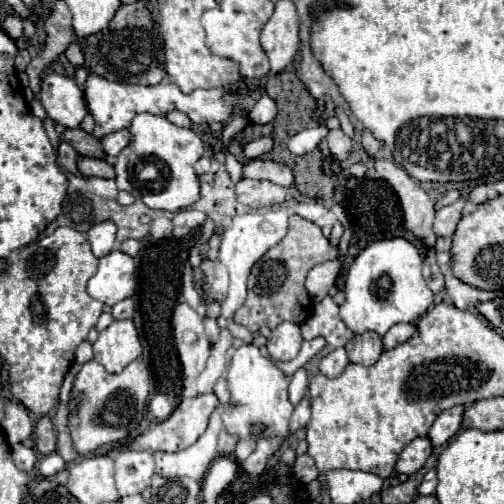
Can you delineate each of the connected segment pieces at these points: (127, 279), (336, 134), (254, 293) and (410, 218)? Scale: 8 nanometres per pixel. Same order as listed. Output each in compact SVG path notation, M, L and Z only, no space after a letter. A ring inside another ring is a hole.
M112 251L98 261L96 275L88 281L88 293L104 305L116 305L134 293L134 259L122 251Z
M332 129L332 131L328 133L328 137L326 137L326 143L328 143L330 153L332 153L338 161L342 161L342 159L346 159L346 157L350 155L352 141L350 141L350 137L348 137L342 129Z
M298 215L290 217L290 229L286 237L272 247L254 267L248 279L248 299L246 303L234 313L234 323L244 325L250 331L258 331L262 325L272 325L276 319L276 325L280 321L292 321L302 323L310 315L310 297L304 289L306 273L326 261L338 257L338 249L334 249L328 239L322 235L320 227L316 227L312 221L306 221Z
M370 157L376 171L394 187L394 191L400 197L400 205L404 211L404 225L424 241L428 249L434 249L438 235L434 233L434 203L424 193L424 189L396 163L386 159Z

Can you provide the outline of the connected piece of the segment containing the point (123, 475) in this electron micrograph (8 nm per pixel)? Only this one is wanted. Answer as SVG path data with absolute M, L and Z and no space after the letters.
M122 449L114 455L116 487L120 497L142 493L154 475L154 455L150 451Z

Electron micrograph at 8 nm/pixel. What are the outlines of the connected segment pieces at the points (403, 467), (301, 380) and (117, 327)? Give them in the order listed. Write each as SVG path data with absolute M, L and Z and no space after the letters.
M416 437L400 453L398 463L396 463L396 471L398 473L406 473L406 475L416 473L426 463L426 459L432 455L432 449L434 447L432 447L432 441L428 437Z
M300 367L294 377L292 377L292 383L288 387L288 395L290 395L290 401L296 405L304 395L306 395L306 389L308 389L308 373L306 373L306 367Z
M132 319L114 321L108 329L104 329L98 335L92 349L94 359L102 363L108 369L108 373L120 373L128 363L142 355L142 343L138 339L134 321Z

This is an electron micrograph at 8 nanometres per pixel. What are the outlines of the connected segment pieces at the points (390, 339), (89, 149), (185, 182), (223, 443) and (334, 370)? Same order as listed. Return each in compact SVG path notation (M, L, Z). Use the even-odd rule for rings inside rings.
M404 323L404 325L394 325L386 335L384 335L384 347L386 349L394 349L400 343L406 343L416 331L416 325L412 323Z
M66 129L62 133L62 141L68 141L78 155L82 157L96 157L96 159L106 159L106 153L100 149L100 141L94 135L88 135L84 129Z
M138 113L130 125L130 143L118 155L116 185L142 199L152 209L180 211L194 205L200 197L194 163L204 151L202 139L192 131L170 123L164 115Z
M220 433L220 437L218 437L218 455L224 455L224 457L230 457L232 455L232 451L234 451L234 445L236 445L238 441L234 439L234 437L230 437L228 433Z
M338 347L338 349L334 349L332 353L328 353L326 357L320 359L320 373L326 375L326 377L330 377L330 379L334 379L334 377L338 377L346 369L348 363L350 361L346 357L344 347Z

